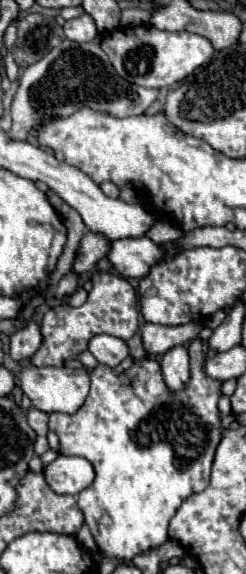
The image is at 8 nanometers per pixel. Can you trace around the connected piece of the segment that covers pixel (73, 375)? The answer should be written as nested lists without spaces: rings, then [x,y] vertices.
[[[25,367],[21,371],[21,389],[33,407],[43,413],[75,413],[89,393],[89,373],[69,367]]]

